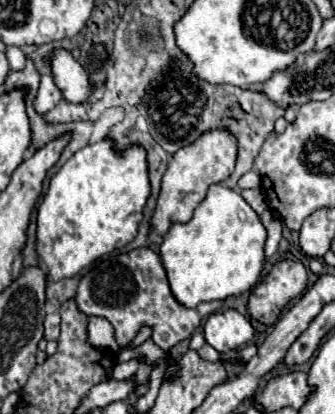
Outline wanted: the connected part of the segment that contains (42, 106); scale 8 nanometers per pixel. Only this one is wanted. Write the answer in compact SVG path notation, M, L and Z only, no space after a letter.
M43 74L41 76L41 84L39 84L39 92L37 92L37 100L35 100L35 110L45 114L51 108L55 108L59 102L63 100L55 80L51 74Z

